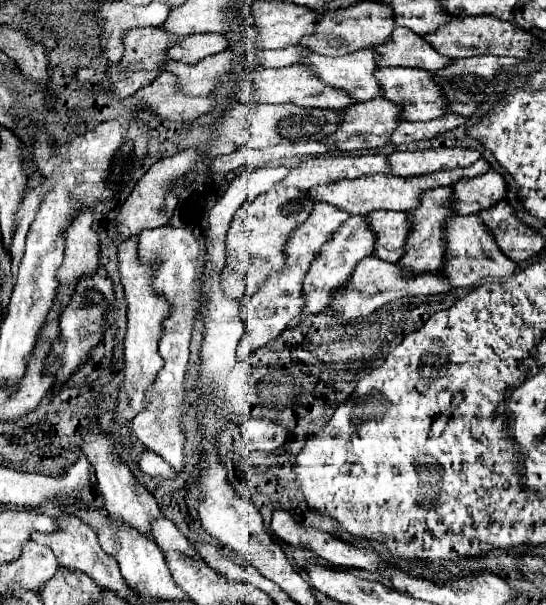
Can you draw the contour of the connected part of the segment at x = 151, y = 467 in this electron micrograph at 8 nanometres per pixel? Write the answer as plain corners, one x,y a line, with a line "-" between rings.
145,450
145,454
141,456
141,462
139,462
139,468
143,474
155,478
165,478
165,480
171,480
175,478
175,470
161,458
157,458
157,454
151,454
151,450

